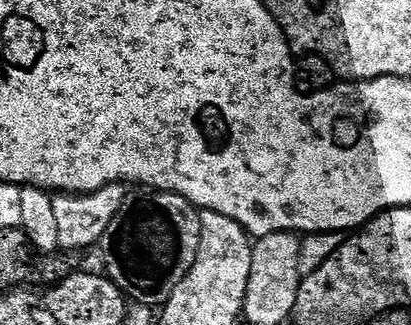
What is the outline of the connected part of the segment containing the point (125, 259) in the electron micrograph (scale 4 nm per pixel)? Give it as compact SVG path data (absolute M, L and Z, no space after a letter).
M153 190L136 192L133 196L125 197L118 216L114 216L110 237L107 239L104 250L104 266L107 277L133 303L149 308L163 307L170 300L174 288L186 280L190 268L198 260L198 252L202 244L202 220L200 210L186 196L178 196L169 190Z

